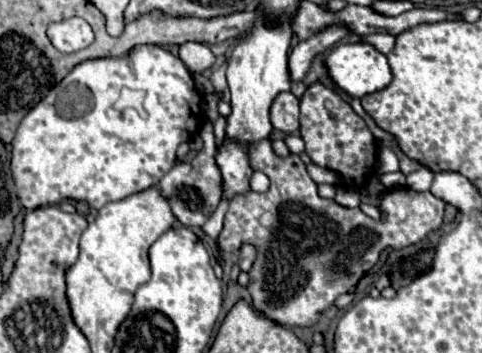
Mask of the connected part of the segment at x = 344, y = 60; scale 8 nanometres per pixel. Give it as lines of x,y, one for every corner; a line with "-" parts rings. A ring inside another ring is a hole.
363,41
343,43
343,45
335,47
327,57
327,69
329,69
329,75
333,77
333,81
337,83
337,87
347,91
351,97
363,97
367,93
381,91
393,79
387,57
381,51
377,51
373,45
363,43

